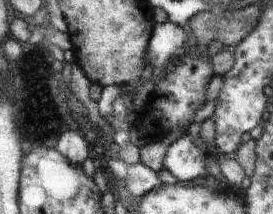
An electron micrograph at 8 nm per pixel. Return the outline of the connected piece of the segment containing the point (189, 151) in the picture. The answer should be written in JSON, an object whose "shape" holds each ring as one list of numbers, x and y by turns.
{"shape":[[183,135,168,142,163,167,179,182,189,184,189,180,199,180,205,174,205,150,201,162,201,148]]}

